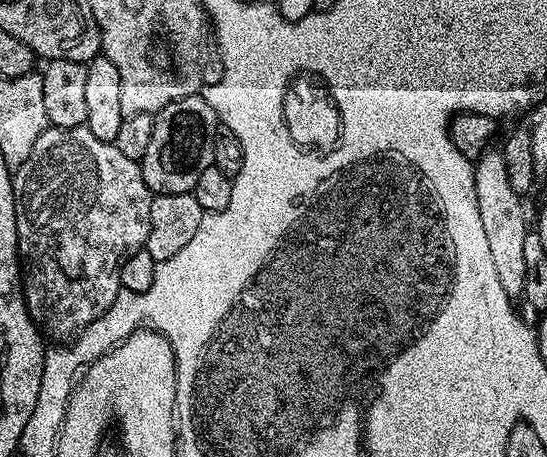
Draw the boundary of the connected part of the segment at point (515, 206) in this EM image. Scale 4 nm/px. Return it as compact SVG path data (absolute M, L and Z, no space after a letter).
M486 150L473 166L473 177L475 178L475 198L479 202L479 216L483 218L483 230L487 234L487 246L491 250L491 259L495 261L495 275L499 277L499 283L503 290L507 290L510 298L517 298L525 291L527 282L527 261L523 245L527 234L531 231L531 224L525 221L525 208L523 197L515 190L511 190L511 182L507 179L507 162L501 151Z

